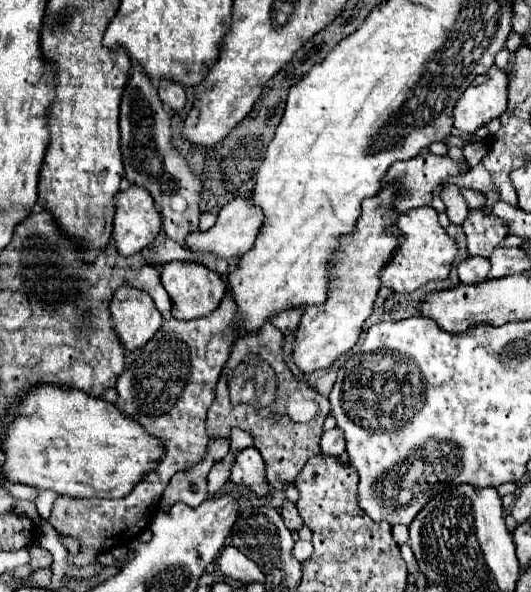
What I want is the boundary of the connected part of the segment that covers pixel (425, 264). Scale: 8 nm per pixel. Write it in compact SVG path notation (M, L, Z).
M417 207L407 213L403 213L397 221L397 227L405 233L403 245L395 251L391 263L383 267L381 283L395 293L413 293L417 287L429 283L429 281L441 281L447 279L453 259L459 251L455 239L447 235L447 231L439 225L437 211L433 207Z

